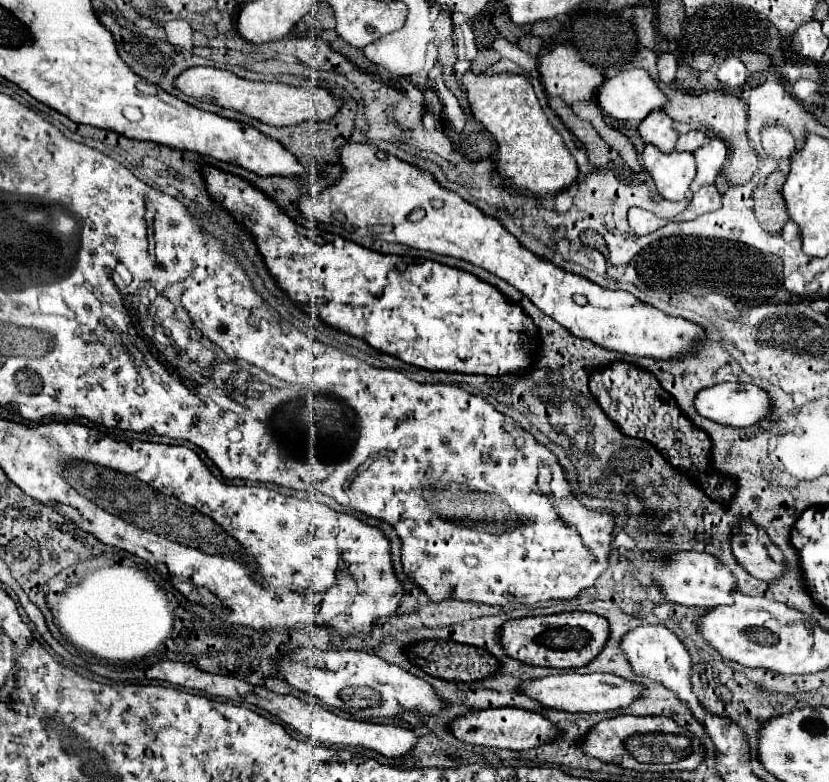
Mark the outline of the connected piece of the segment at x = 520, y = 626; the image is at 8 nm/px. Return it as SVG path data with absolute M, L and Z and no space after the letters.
M583 611L513 619L501 629L501 641L509 657L529 665L555 669L577 669L589 665L603 651L609 637L609 621L595 613Z

